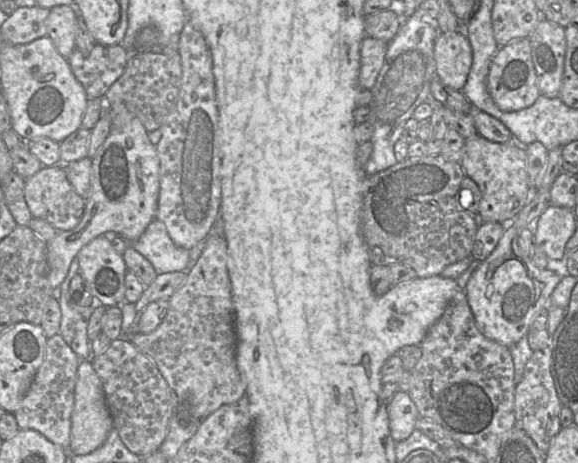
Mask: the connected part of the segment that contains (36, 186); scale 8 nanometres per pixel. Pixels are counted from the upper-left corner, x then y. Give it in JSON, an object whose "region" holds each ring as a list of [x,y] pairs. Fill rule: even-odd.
{"region":[[[44,166],[25,179],[24,195],[32,217],[49,222],[58,232],[73,229],[85,211],[86,200],[77,194],[61,166]]]}

